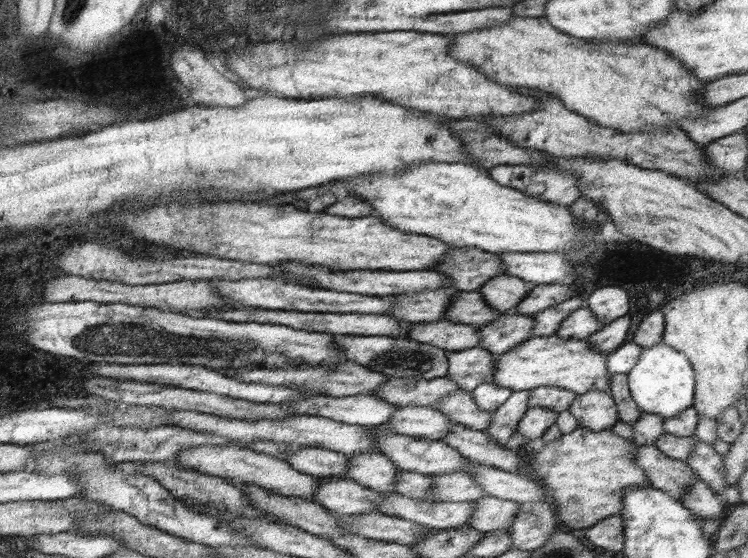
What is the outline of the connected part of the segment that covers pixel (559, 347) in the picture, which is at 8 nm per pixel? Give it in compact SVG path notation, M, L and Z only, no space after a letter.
M558 335L533 336L508 350L506 354L494 355L496 372L492 374L490 384L510 390L530 390L542 386L566 388L577 396L586 395L591 391L609 391L612 384L612 374L609 371L608 353L603 353L590 347L586 339L564 340Z

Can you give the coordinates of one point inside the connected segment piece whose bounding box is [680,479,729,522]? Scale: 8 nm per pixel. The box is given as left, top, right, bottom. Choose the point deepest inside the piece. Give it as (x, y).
(701, 499)

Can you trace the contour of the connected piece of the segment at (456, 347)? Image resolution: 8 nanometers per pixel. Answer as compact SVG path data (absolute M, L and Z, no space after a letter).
M448 319L438 322L410 323L408 339L428 343L449 352L462 352L469 348L480 347L480 329L475 325L454 323Z

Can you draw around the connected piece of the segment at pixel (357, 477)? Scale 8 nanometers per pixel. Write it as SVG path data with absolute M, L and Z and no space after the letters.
M381 453L360 454L348 459L346 476L358 484L384 493L396 490L396 476L400 469Z

